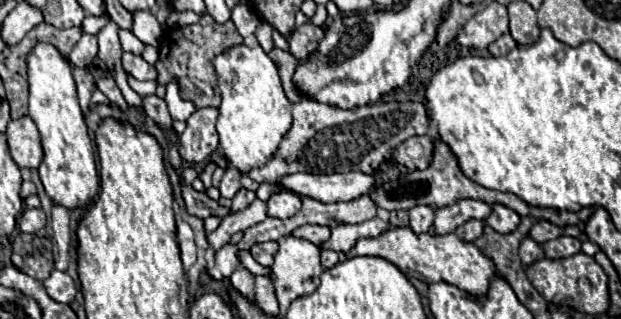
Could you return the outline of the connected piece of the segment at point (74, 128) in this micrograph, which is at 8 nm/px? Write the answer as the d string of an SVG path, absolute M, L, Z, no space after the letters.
M40 43L28 57L28 81L30 117L42 135L44 147L44 161L38 171L46 195L54 205L62 205L66 209L86 207L98 193L100 177L96 171L92 141L78 105L72 65L60 57L56 47Z

